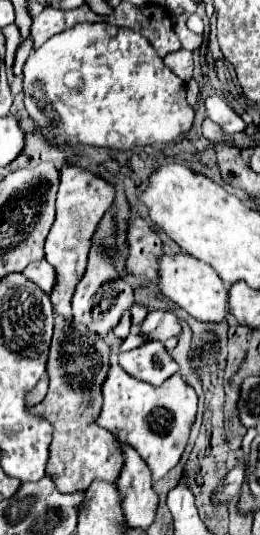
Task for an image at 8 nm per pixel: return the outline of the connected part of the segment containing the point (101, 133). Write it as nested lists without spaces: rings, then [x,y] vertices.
[[[78,23],[50,37],[34,49],[24,63],[24,109],[30,119],[56,139],[68,143],[132,149],[154,143],[170,143],[190,131],[194,109],[186,103],[186,83],[178,79],[156,55],[146,37],[108,23]]]

